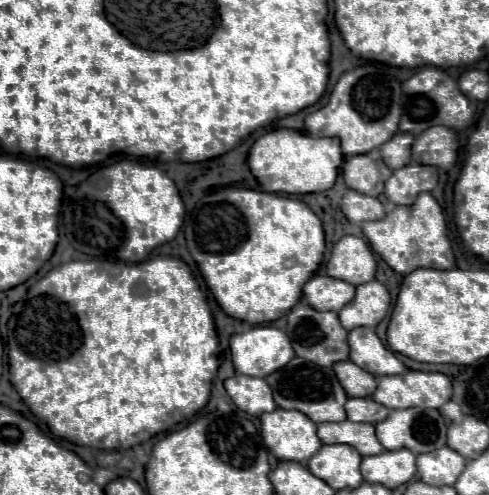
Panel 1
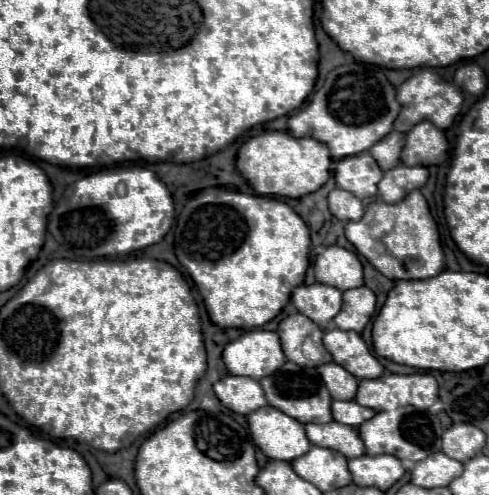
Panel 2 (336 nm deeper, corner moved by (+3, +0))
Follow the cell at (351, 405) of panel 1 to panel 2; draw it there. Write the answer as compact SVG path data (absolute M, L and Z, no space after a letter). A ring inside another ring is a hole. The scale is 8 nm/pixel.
M335 400L331 404L331 410L333 410L333 420L347 424L347 426L353 426L353 428L357 428L359 424L363 424L365 420L375 416L373 408L365 408L365 406L357 404L355 400L349 400L349 402Z

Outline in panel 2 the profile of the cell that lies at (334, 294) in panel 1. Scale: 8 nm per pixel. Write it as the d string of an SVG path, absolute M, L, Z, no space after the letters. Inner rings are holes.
M311 284L311 286L297 286L293 290L291 302L295 308L309 316L315 324L325 328L325 324L341 310L341 290L327 286L327 284Z

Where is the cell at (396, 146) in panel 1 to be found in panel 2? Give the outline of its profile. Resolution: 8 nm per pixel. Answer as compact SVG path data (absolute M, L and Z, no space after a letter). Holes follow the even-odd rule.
M393 130L389 136L379 140L369 152L377 160L379 168L387 172L399 164L399 156L401 156L403 146L405 146L405 134Z

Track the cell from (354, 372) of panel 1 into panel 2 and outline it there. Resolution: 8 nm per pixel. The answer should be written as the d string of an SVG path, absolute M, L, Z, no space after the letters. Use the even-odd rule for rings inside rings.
M337 362L321 364L317 370L319 370L325 386L329 388L333 400L353 400L355 398L359 382L357 382L357 378L353 374L349 374Z

